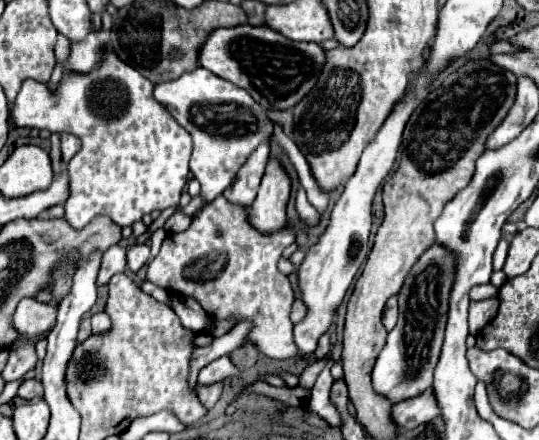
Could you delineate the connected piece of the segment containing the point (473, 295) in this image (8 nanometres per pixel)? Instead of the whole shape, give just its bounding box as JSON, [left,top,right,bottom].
[470,284,496,302]

